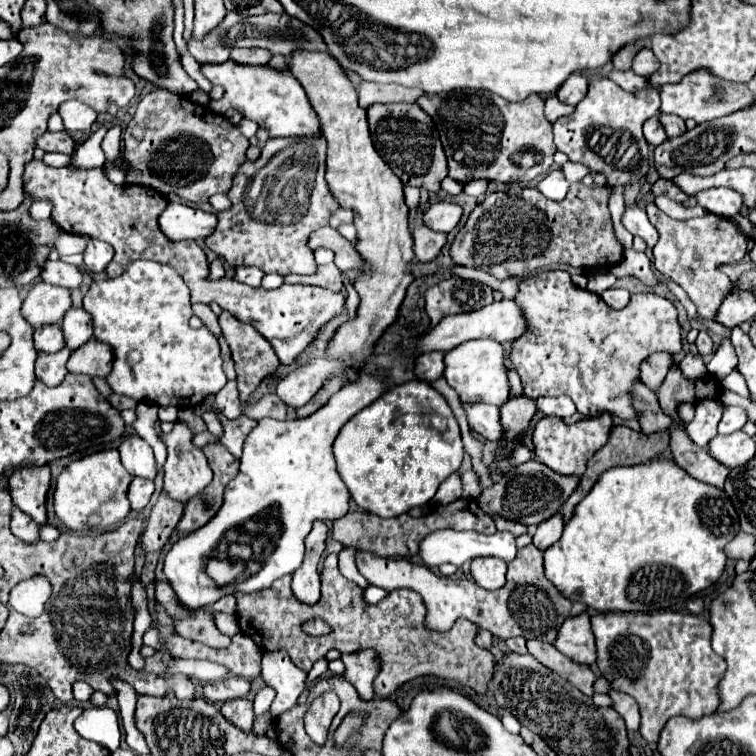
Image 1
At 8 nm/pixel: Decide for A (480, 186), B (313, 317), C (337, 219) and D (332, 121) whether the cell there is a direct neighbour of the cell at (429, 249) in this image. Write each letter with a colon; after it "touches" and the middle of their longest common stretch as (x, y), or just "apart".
A: apart
B: apart
C: apart
D: touches (412, 248)

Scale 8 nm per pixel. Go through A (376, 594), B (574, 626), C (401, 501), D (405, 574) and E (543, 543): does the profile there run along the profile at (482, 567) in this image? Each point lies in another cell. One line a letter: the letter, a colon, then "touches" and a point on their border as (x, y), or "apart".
A: apart
B: apart
C: apart
D: touches (488, 588)
E: apart

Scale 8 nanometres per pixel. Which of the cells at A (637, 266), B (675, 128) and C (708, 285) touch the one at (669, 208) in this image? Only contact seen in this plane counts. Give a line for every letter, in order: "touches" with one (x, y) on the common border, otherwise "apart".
A: apart
B: apart
C: touches (676, 218)

